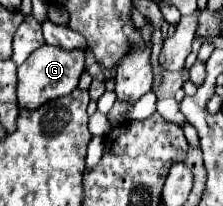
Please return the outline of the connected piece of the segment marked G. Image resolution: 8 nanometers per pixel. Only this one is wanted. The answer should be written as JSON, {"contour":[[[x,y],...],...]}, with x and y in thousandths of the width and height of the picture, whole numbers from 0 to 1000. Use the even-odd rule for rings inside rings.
{"contour":[[[229,214],[175,223],[175,243],[157,243],[157,262],[139,262],[121,301],[85,320],[85,505],[94,524],[175,524],[184,505],[220,485],[318,456],[354,408],[354,369],[372,330],[381,330],[381,243],[354,243],[354,233],[291,243],[274,223],[229,223]]]}

